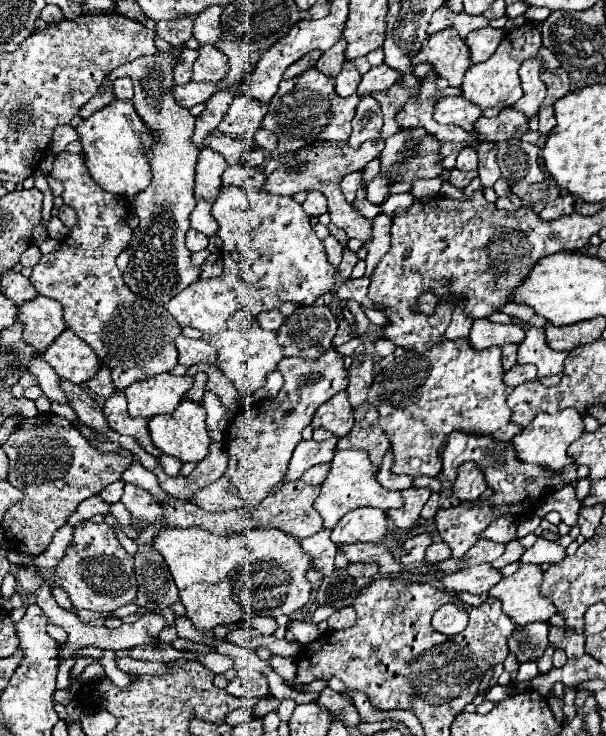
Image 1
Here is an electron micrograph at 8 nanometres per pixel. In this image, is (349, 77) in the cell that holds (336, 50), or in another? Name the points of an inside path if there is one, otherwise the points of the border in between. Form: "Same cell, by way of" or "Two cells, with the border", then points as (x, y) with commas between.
Two cells, with the border (335, 78), (337, 77), (337, 75), (339, 75), (339, 73), (341, 73), (342, 68), (346, 63), (346, 60)

